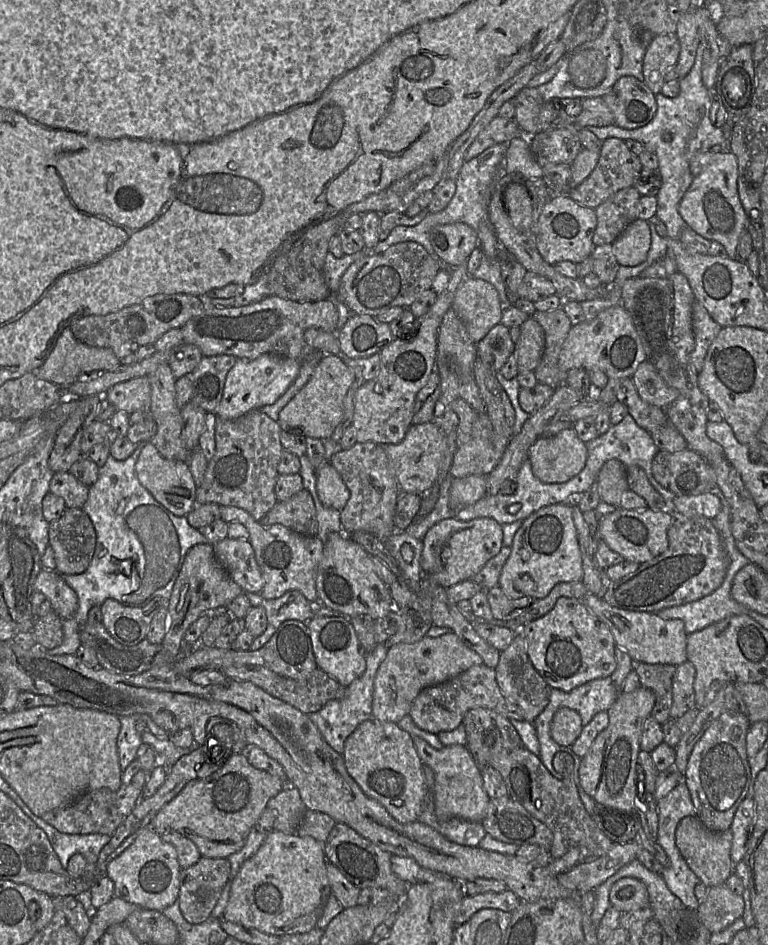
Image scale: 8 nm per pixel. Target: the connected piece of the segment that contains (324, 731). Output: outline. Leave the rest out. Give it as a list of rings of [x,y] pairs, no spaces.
[[[377,644],[372,651],[366,654],[366,669],[364,673],[346,687],[344,696],[340,699],[329,700],[319,711],[308,714],[325,741],[340,754],[343,754],[346,738],[356,727],[361,722],[374,718],[372,714],[374,680],[377,670],[386,658],[387,653],[388,647],[385,644]]]

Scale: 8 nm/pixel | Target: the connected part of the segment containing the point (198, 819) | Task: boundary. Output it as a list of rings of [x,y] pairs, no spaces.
[[[246,752],[229,756],[211,775],[190,781],[151,821],[150,827],[159,835],[175,830],[190,839],[200,854],[208,858],[228,858],[245,844],[250,831],[269,800],[286,786],[283,779],[253,767]]]

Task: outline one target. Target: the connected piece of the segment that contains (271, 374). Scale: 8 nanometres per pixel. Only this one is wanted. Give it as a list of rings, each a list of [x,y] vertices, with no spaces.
[[[275,354],[256,359],[239,358],[226,376],[222,399],[215,410],[222,419],[237,419],[248,412],[275,403],[298,377],[302,360]]]

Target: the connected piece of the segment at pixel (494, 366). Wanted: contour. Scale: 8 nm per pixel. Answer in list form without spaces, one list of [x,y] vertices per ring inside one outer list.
[[[502,323],[495,325],[476,344],[477,358],[480,358],[494,372],[500,371],[509,356],[515,351],[509,328]]]

